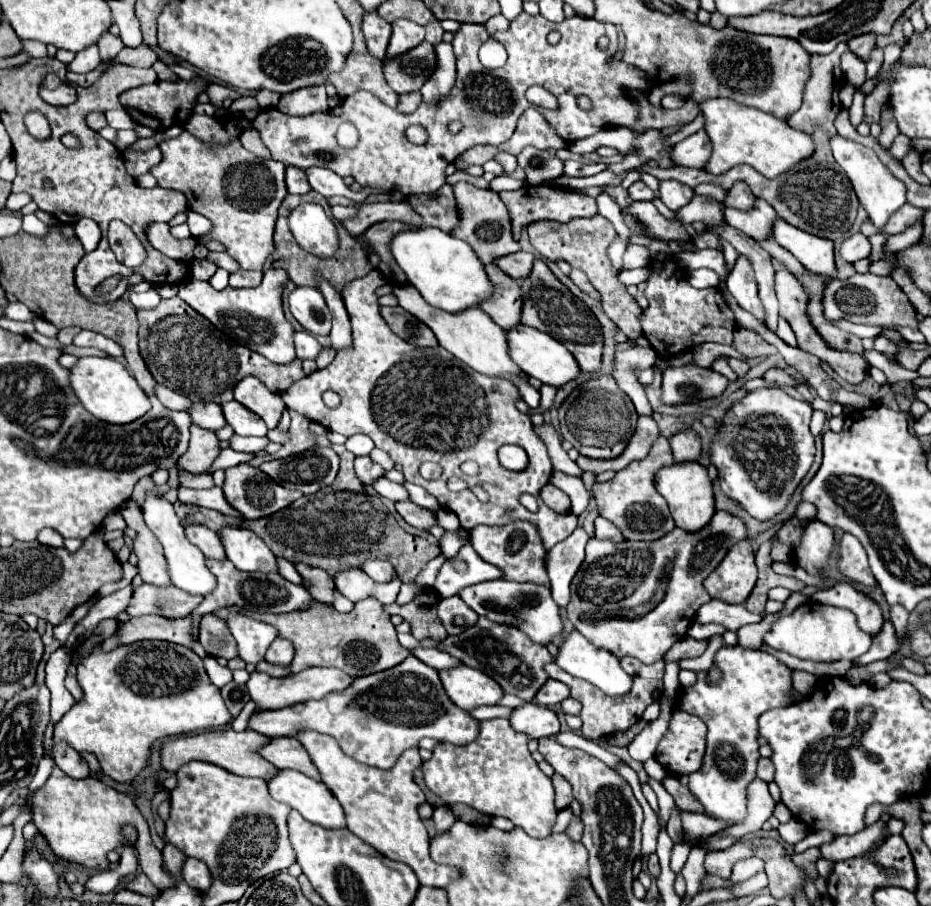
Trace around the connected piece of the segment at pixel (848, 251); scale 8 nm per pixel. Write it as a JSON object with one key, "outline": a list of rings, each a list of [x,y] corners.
{"outline":[[[856,233],[848,239],[844,239],[840,245],[840,255],[846,263],[856,263],[858,259],[866,259],[870,255],[868,237],[864,237],[862,233]]]}

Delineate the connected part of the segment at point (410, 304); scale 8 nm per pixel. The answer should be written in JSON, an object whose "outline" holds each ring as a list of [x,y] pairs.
{"outline":[[[410,283],[392,285],[392,293],[396,295],[398,305],[404,311],[408,311],[410,315],[416,315],[416,319],[420,319],[424,325],[428,325],[432,329],[438,343],[446,351],[450,351],[454,357],[464,361],[474,371],[492,375],[492,377],[504,377],[504,379],[510,379],[512,373],[520,373],[518,365],[514,367],[514,361],[508,355],[506,331],[502,331],[502,327],[498,327],[494,321],[490,321],[490,317],[484,311],[480,311],[478,307],[470,307],[470,311],[458,311],[458,315],[450,315],[448,311],[438,311],[436,307],[430,307],[422,299],[422,295],[418,295],[418,291],[414,291],[414,287],[410,287]]]}

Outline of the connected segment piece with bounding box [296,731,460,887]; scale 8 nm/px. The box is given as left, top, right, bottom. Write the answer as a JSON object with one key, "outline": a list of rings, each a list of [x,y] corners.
{"outline":[[[300,731],[296,739],[302,743],[302,747],[308,751],[312,763],[320,771],[322,783],[334,793],[334,797],[340,801],[344,815],[346,815],[346,827],[372,845],[376,851],[380,851],[384,857],[392,861],[402,861],[414,869],[418,875],[420,885],[428,887],[446,887],[454,879],[460,877],[460,871],[448,865],[438,865],[430,859],[430,837],[426,833],[426,827],[422,819],[418,817],[418,807],[426,803],[426,797],[422,789],[414,783],[412,773],[416,767],[420,767],[420,755],[418,747],[406,749],[396,765],[388,771],[366,767],[362,763],[356,763],[348,755],[342,753],[338,741],[330,735],[322,735],[318,731]]]}

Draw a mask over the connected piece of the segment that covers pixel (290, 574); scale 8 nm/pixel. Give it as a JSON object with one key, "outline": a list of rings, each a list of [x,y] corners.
{"outline":[[[276,555],[276,559],[278,559],[278,573],[280,573],[284,579],[288,579],[288,581],[292,581],[292,583],[296,583],[296,585],[304,585],[304,583],[306,583],[306,581],[302,579],[302,575],[296,571],[294,563],[290,563],[288,559],[282,559],[280,555]]]}

